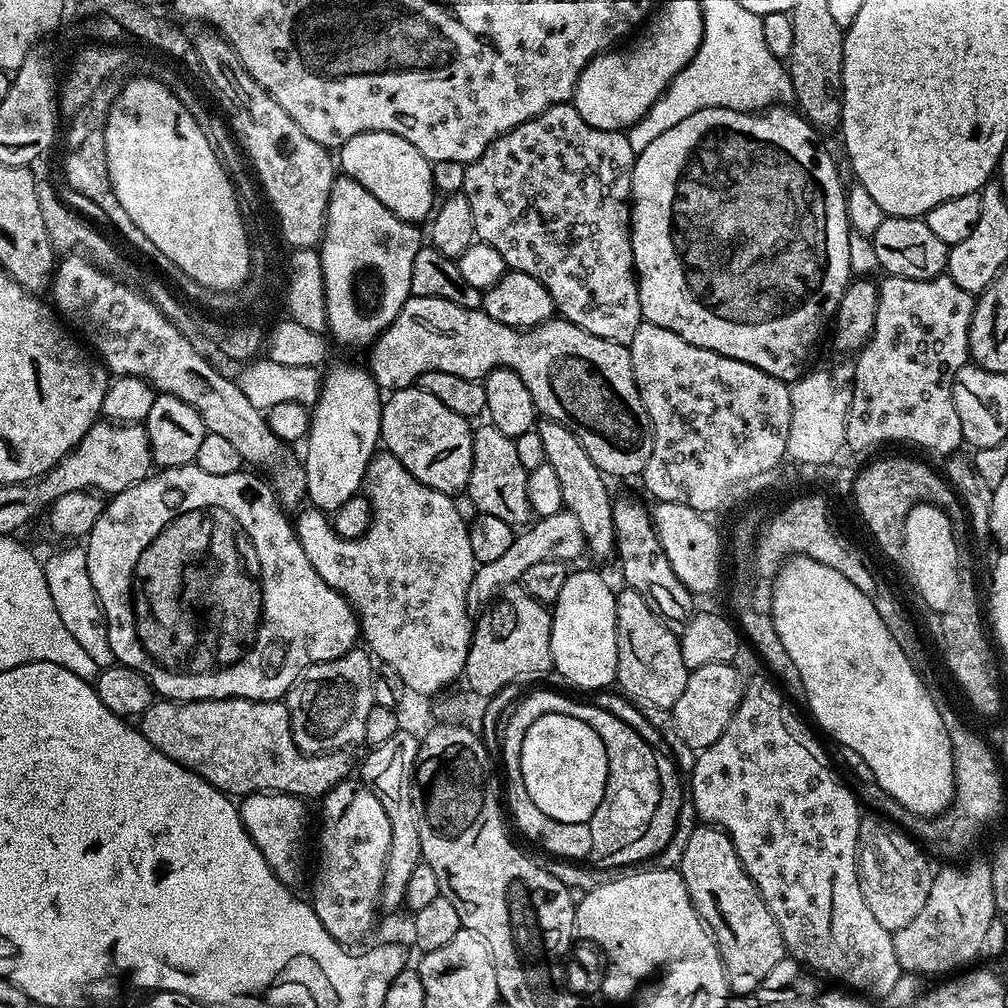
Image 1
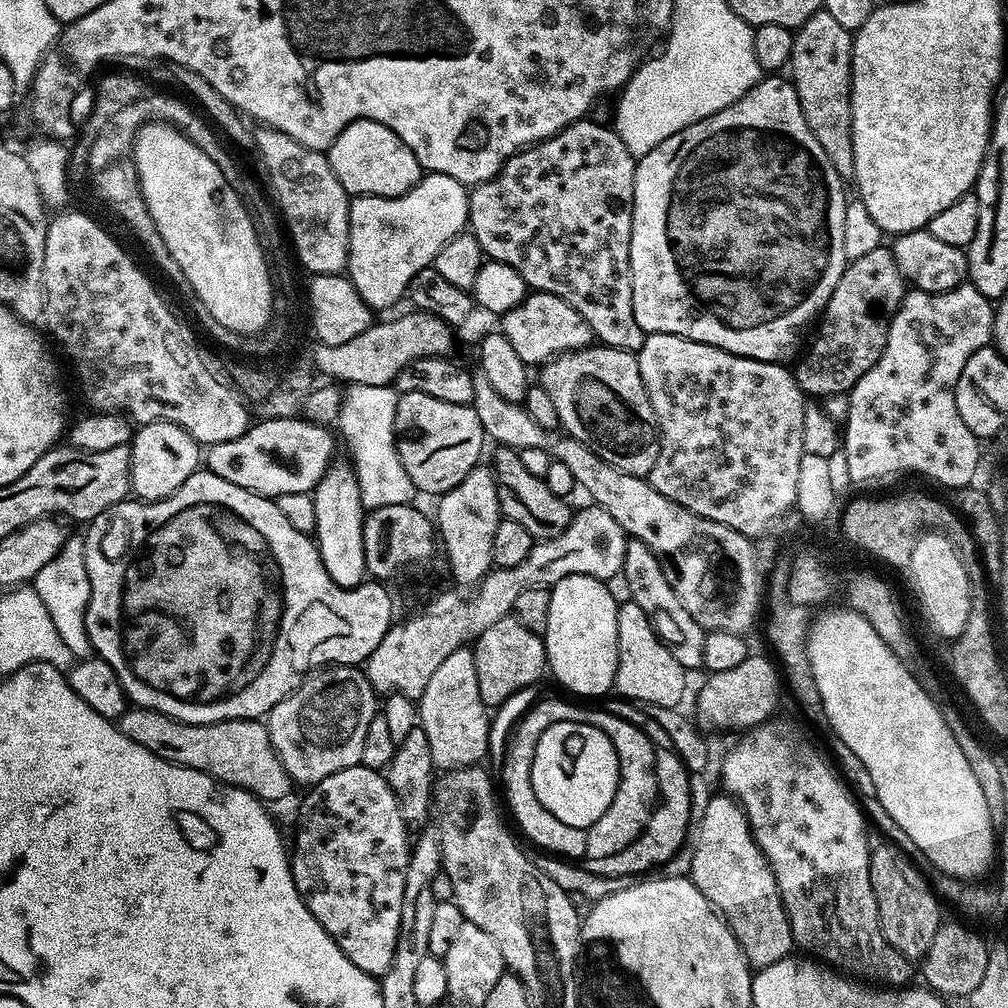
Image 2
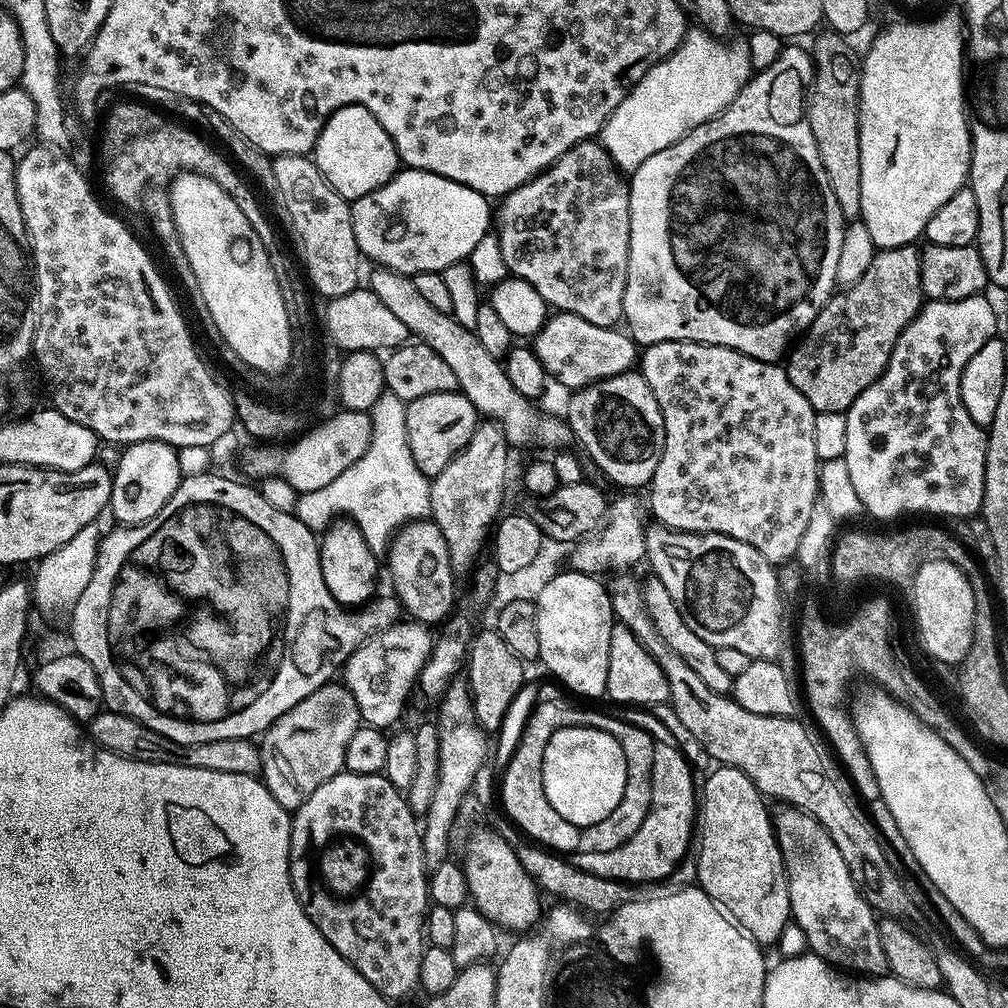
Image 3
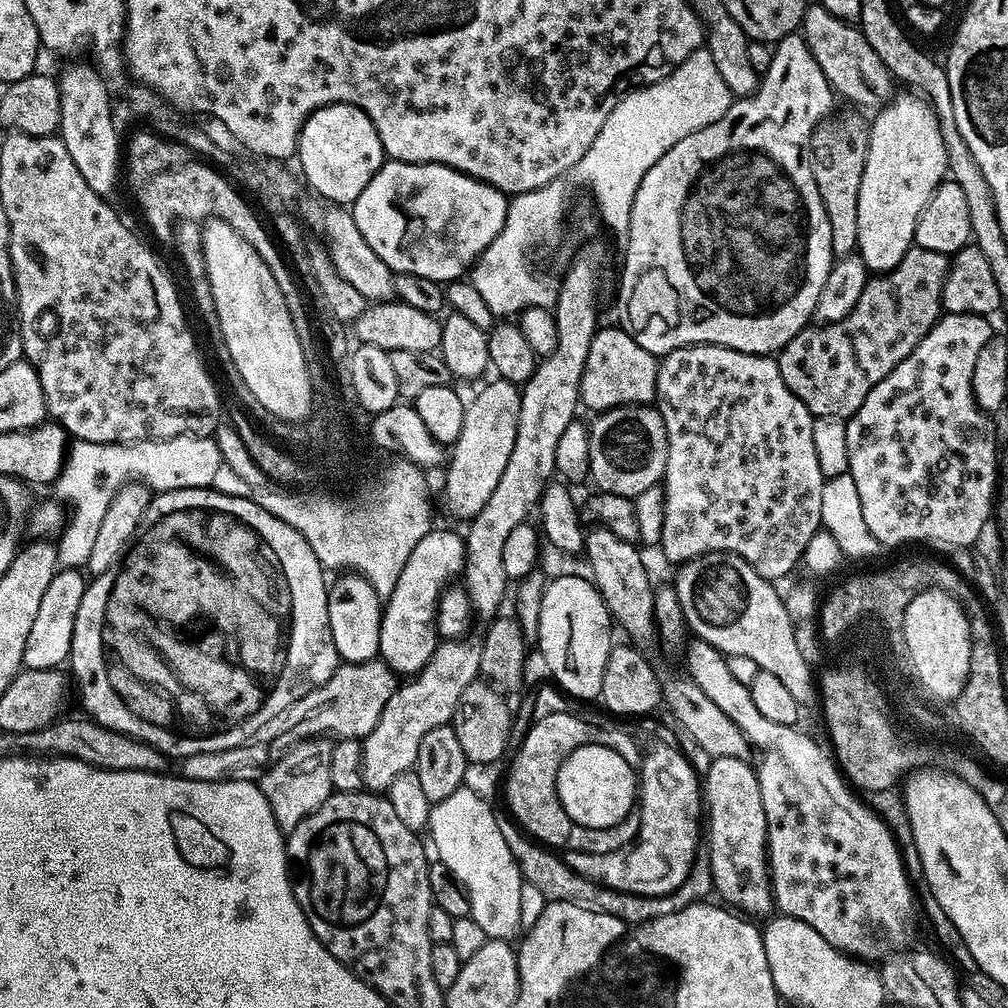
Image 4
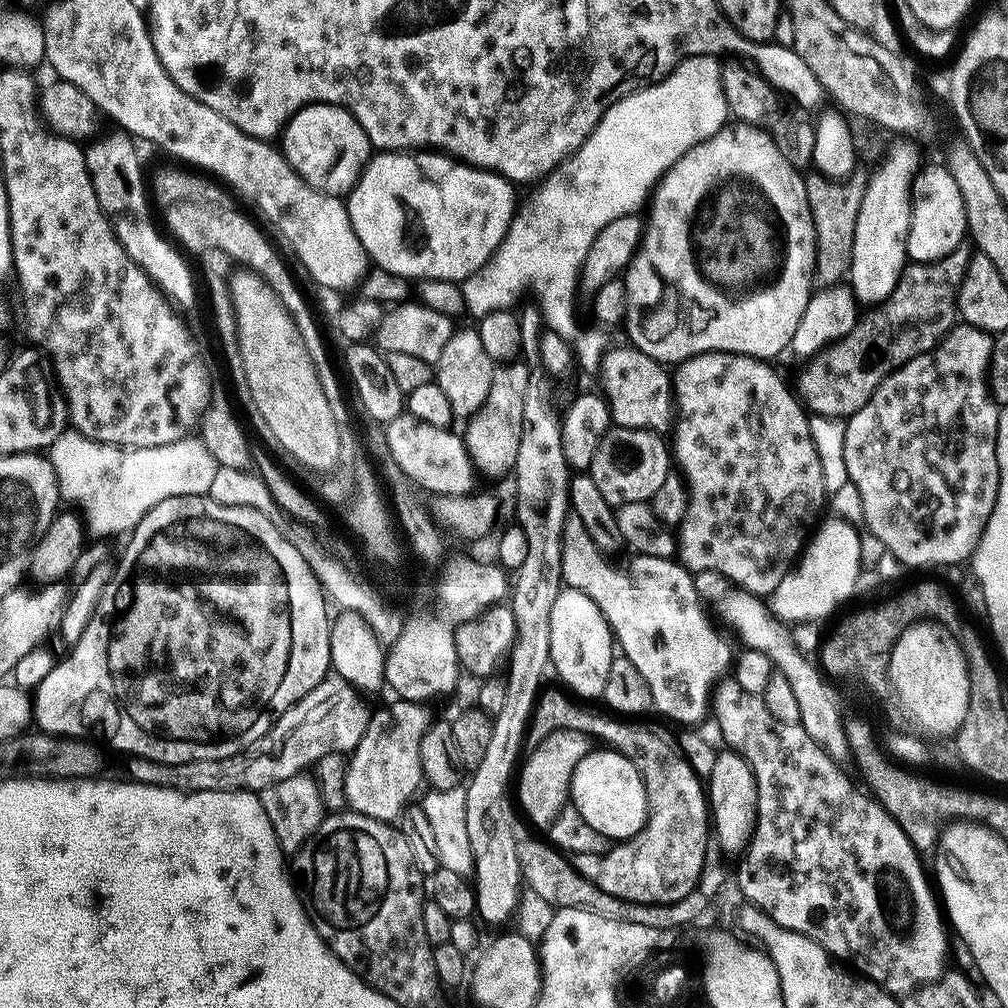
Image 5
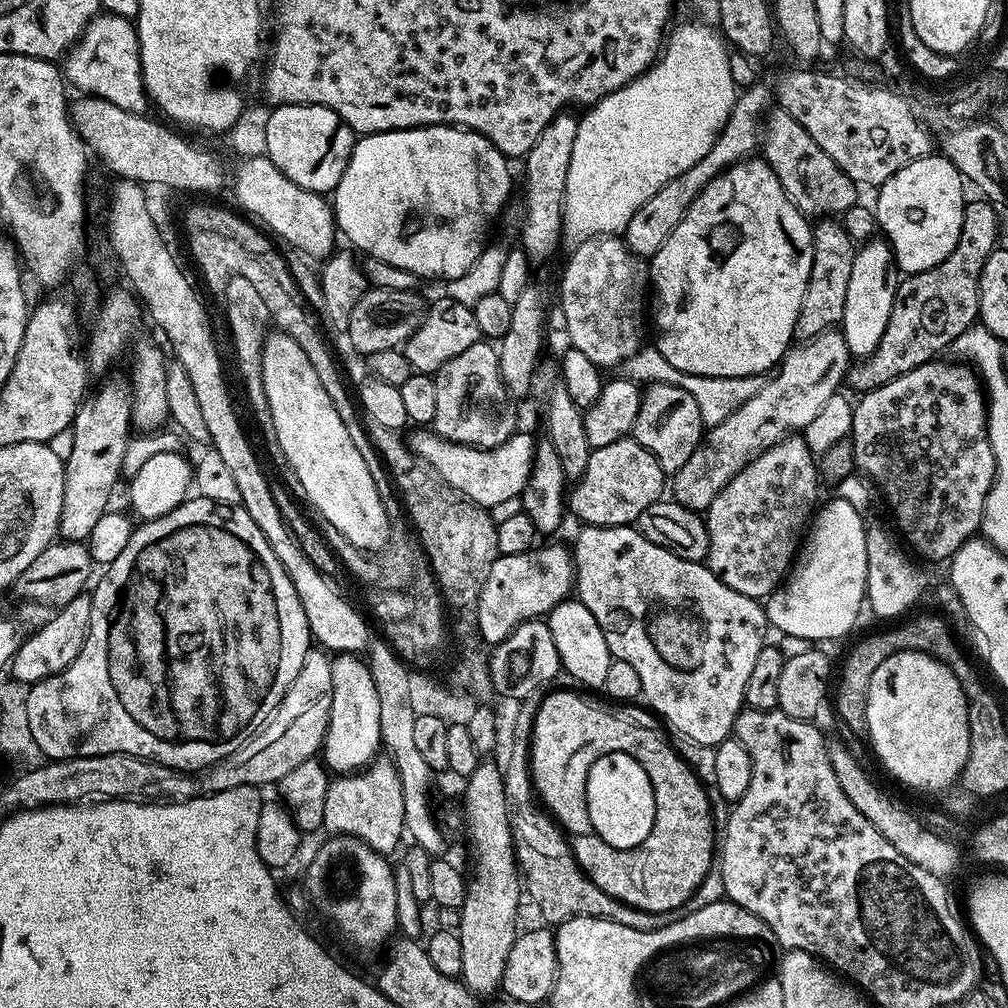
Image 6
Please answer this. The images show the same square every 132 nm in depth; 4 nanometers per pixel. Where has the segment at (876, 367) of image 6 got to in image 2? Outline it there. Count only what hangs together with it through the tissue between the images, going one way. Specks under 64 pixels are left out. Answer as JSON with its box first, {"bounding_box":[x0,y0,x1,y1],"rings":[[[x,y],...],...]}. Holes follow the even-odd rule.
{"bounding_box":[794,246,906,398],"rings":[[[881,246],[862,254],[862,258],[847,261],[842,278],[838,278],[838,286],[834,286],[823,312],[819,313],[820,329],[808,353],[799,357],[800,365],[794,368],[800,389],[809,397],[818,398],[851,392],[858,378],[882,358],[890,322],[905,291],[906,281],[898,270],[891,247]]]}

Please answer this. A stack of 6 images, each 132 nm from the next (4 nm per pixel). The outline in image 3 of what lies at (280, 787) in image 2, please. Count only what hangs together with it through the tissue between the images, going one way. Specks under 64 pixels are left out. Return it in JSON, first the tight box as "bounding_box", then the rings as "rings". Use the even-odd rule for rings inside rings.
{"bounding_box":[86,710,262,776],"rings":[[[101,710],[87,725],[86,732],[99,748],[105,748],[119,756],[147,764],[181,764],[202,770],[218,770],[226,774],[246,774],[247,776],[256,776],[262,768],[259,747],[252,740],[223,740],[191,746],[175,744],[170,742],[170,738],[162,738],[162,734],[150,730],[134,718],[123,716],[120,712]]]}

